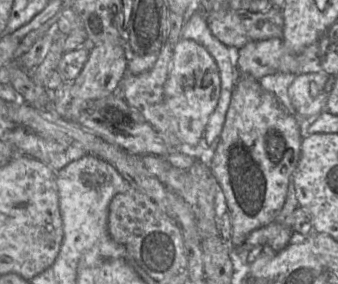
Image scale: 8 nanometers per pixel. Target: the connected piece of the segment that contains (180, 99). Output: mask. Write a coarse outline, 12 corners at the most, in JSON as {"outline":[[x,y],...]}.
{"outline":[[180,38],[164,84],[184,145],[202,139],[221,91],[204,46]]}

